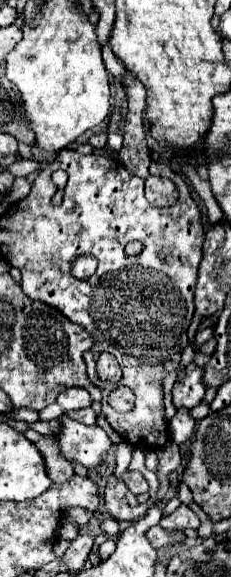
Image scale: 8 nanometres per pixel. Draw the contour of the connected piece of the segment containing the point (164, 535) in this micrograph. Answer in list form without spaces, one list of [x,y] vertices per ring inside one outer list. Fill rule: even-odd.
[[[154,525],[154,527],[150,527],[146,531],[146,539],[150,541],[150,545],[154,549],[160,549],[160,547],[168,545],[170,541],[182,541],[184,539],[184,533],[180,533],[180,531],[166,531],[160,525]]]

